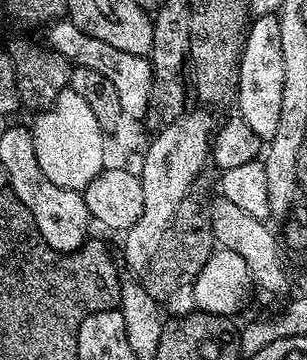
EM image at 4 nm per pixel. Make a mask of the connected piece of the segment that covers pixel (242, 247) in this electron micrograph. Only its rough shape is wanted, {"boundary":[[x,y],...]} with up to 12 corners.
{"boundary":[[220,196],[207,225],[246,261],[254,287],[289,286],[278,235]]}

